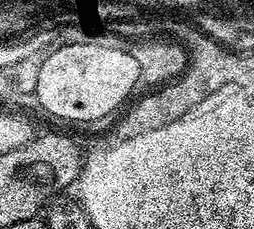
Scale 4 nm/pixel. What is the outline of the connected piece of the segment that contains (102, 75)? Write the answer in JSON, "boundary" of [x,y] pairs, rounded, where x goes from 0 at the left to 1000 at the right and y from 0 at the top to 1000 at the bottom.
{"boundary":[[[256,197],[157,266],[138,437],[146,454],[161,450],[169,485],[197,489],[224,524],[350,541],[445,485],[457,493],[528,415],[543,310],[547,284],[504,205],[421,214]]]}

